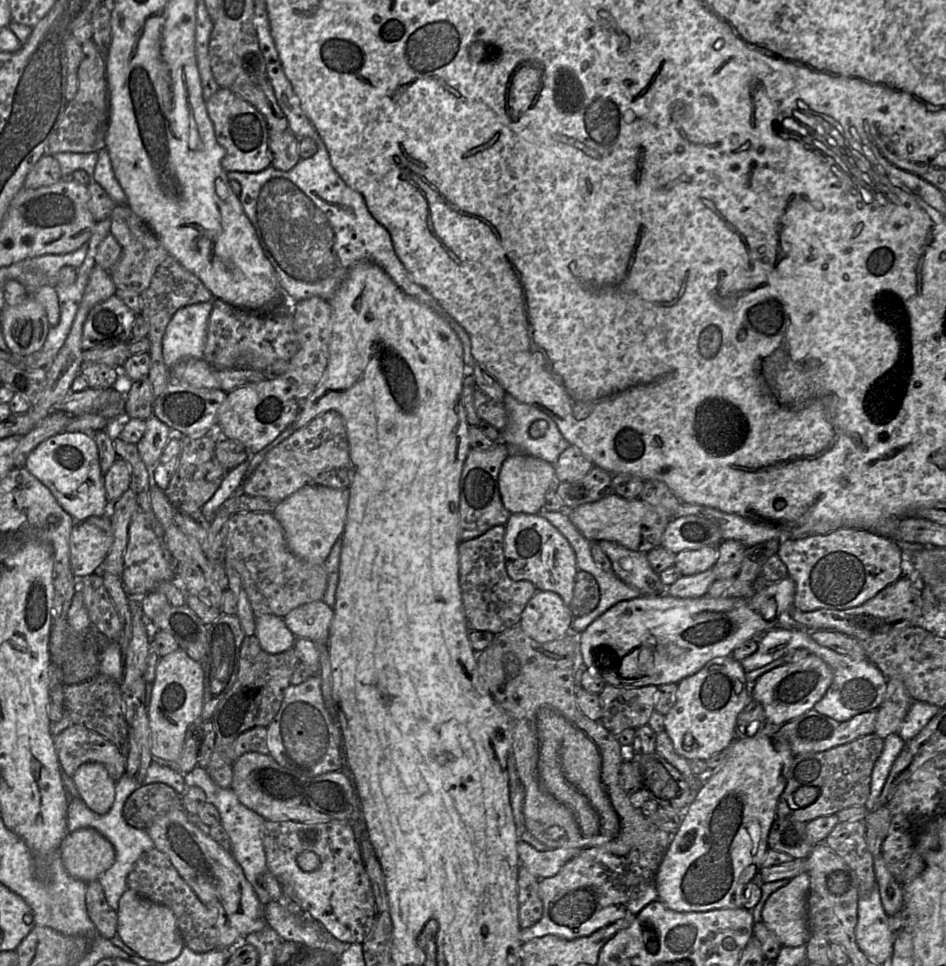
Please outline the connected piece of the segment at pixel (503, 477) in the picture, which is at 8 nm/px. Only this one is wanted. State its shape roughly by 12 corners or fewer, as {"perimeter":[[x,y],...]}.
{"perimeter":[[508,455],[498,477],[506,509],[538,514],[554,465]]}

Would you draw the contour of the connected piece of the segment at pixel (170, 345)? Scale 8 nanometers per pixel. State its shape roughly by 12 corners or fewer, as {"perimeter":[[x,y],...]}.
{"perimeter":[[215,299],[181,307],[162,339],[168,368],[203,358]]}

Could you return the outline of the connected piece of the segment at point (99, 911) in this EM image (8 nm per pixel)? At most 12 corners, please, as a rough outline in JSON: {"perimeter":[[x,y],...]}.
{"perimeter":[[99,880],[87,883],[86,907],[98,936],[117,935],[118,914]]}

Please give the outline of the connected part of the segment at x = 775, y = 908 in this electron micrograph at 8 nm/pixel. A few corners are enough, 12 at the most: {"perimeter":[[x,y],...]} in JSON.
{"perimeter":[[809,874],[773,892],[761,922],[782,946],[804,945]]}

